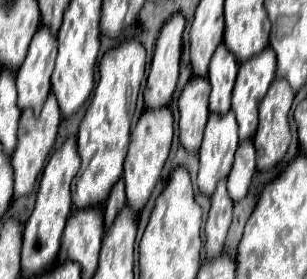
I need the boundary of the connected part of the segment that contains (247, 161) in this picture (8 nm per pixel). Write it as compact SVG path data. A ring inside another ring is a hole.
M247 139L247 141L239 143L235 163L229 173L227 189L229 189L229 197L233 201L241 201L247 195L253 173L255 173L255 147L253 147L253 141Z

